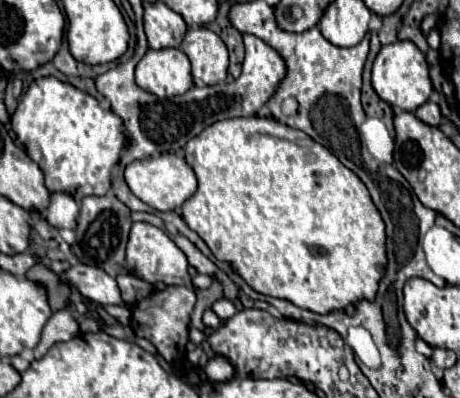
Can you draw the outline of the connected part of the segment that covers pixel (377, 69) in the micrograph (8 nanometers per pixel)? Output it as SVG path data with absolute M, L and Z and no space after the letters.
M396 41L384 45L372 65L372 87L382 101L392 107L400 107L402 111L416 111L422 103L428 101L432 93L432 81L428 75L428 65L424 53L412 41Z

